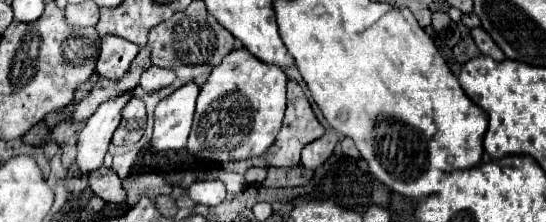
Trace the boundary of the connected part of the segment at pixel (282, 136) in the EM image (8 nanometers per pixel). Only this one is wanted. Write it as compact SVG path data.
M288 81L288 107L286 107L286 115L284 115L284 123L282 129L276 137L276 141L272 143L272 147L268 147L268 151L256 159L248 159L248 161L238 161L238 163L230 163L230 165L210 165L206 161L202 161L204 167L210 169L228 169L228 171L236 171L236 173L246 173L248 167L284 167L284 169L292 169L296 165L300 165L300 151L316 141L318 137L324 135L324 127L320 125L320 121L316 119L304 91L300 89L300 85L296 81Z

